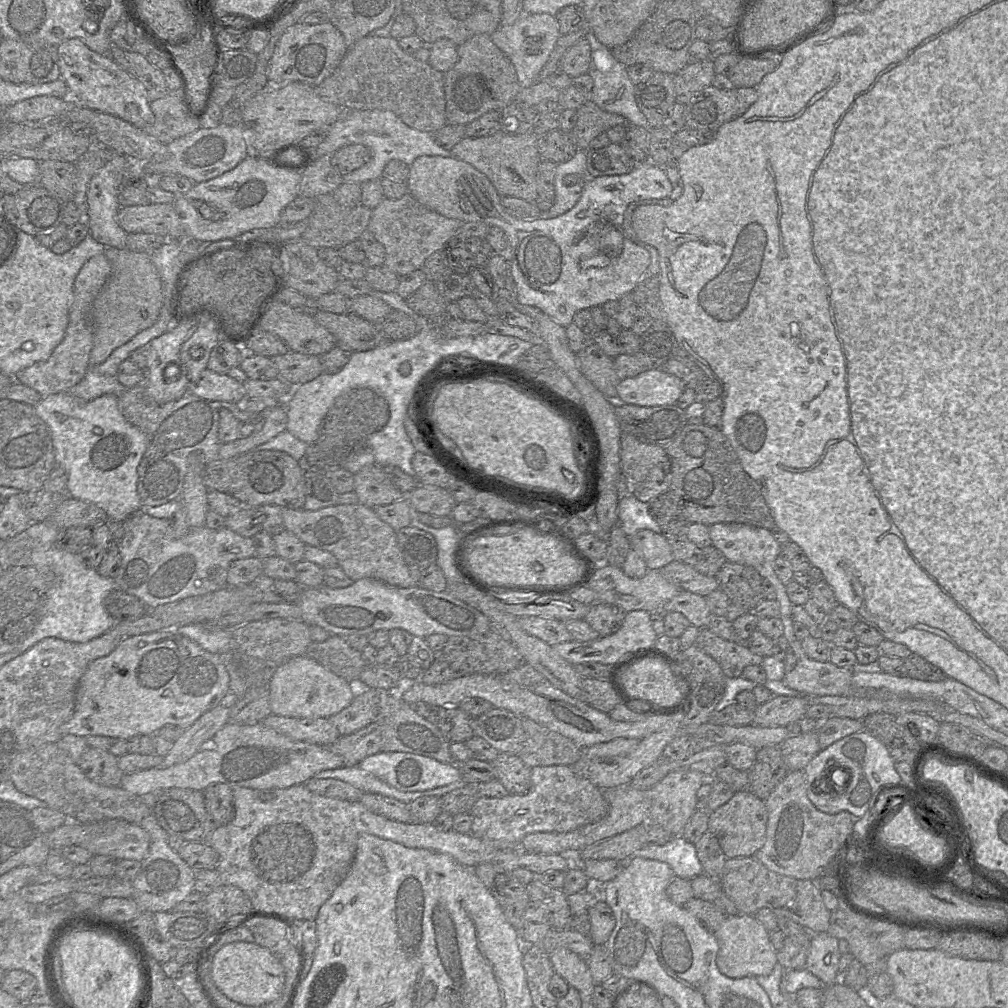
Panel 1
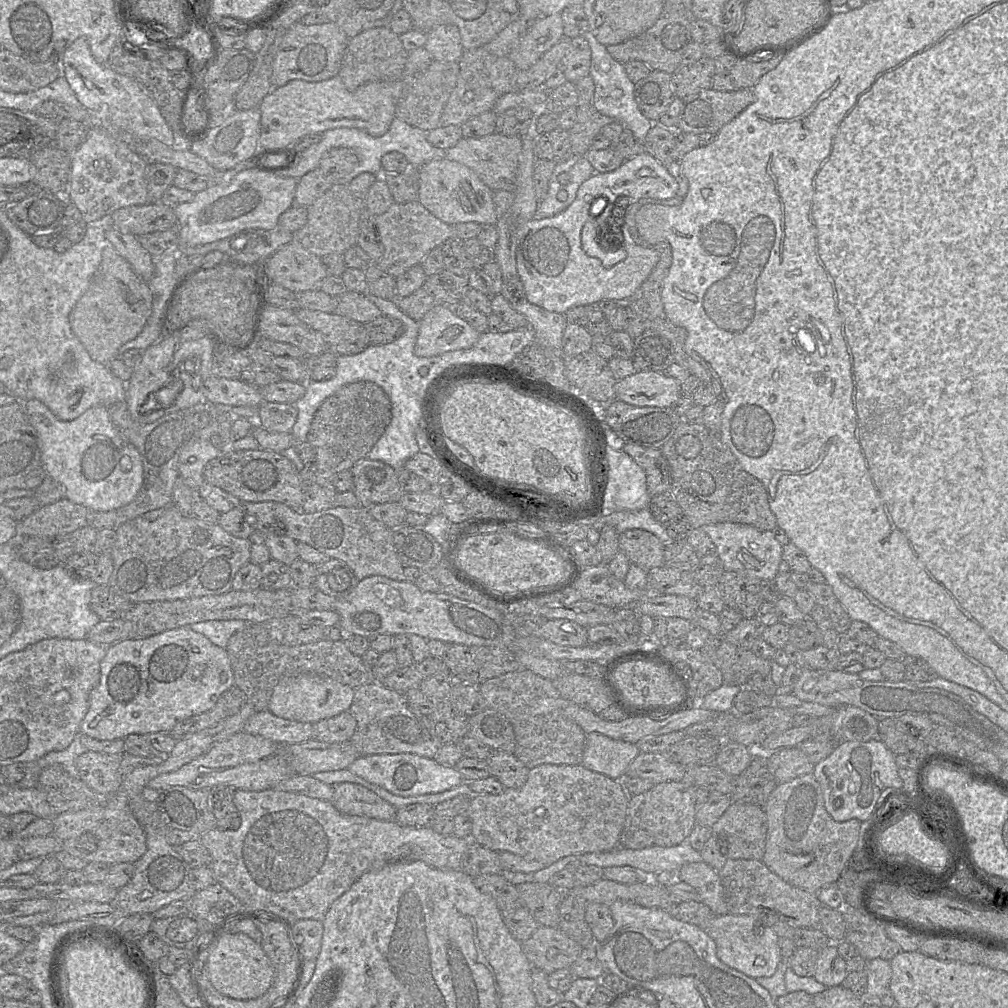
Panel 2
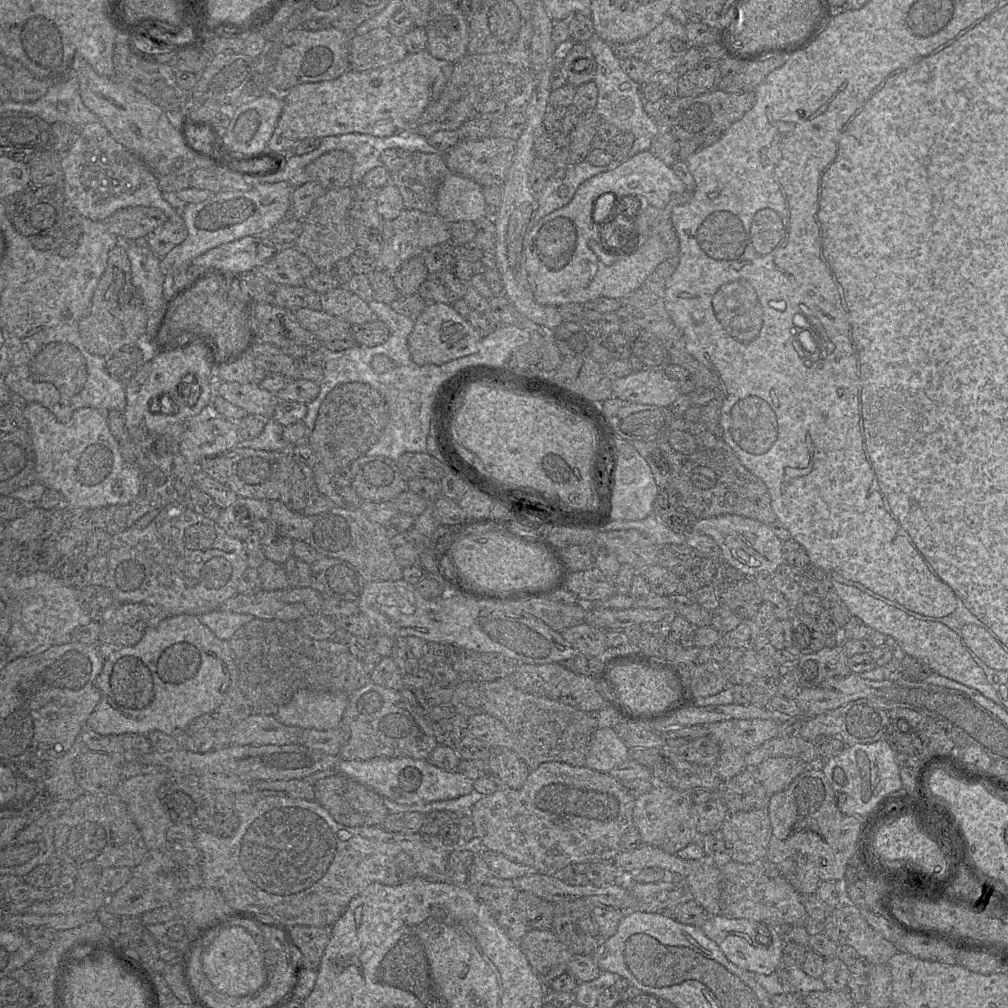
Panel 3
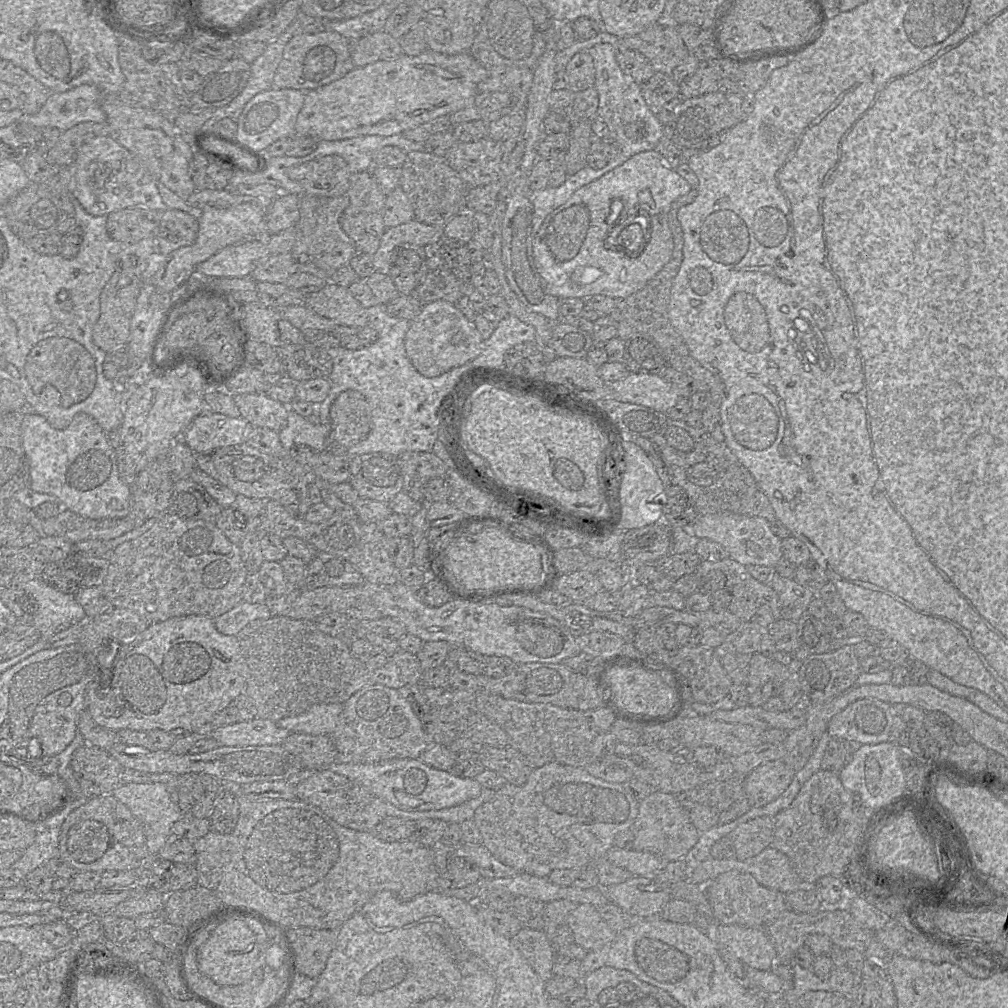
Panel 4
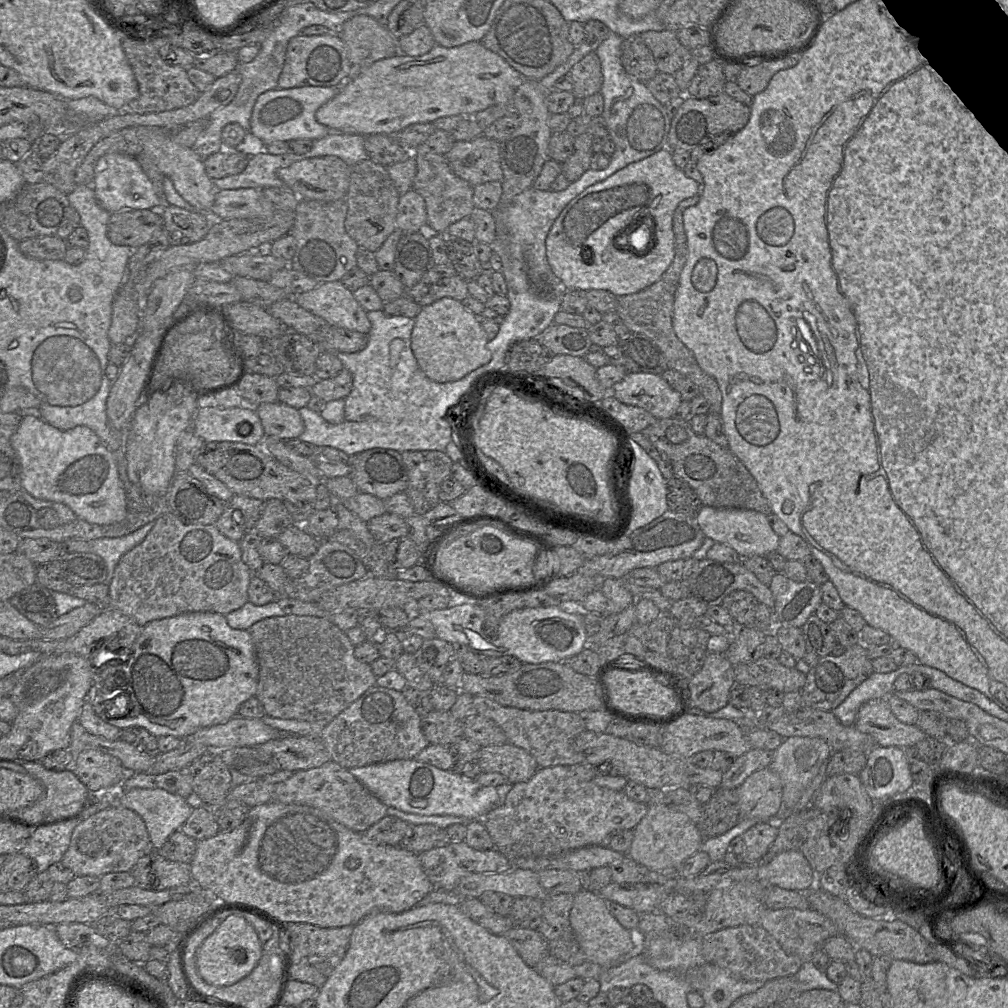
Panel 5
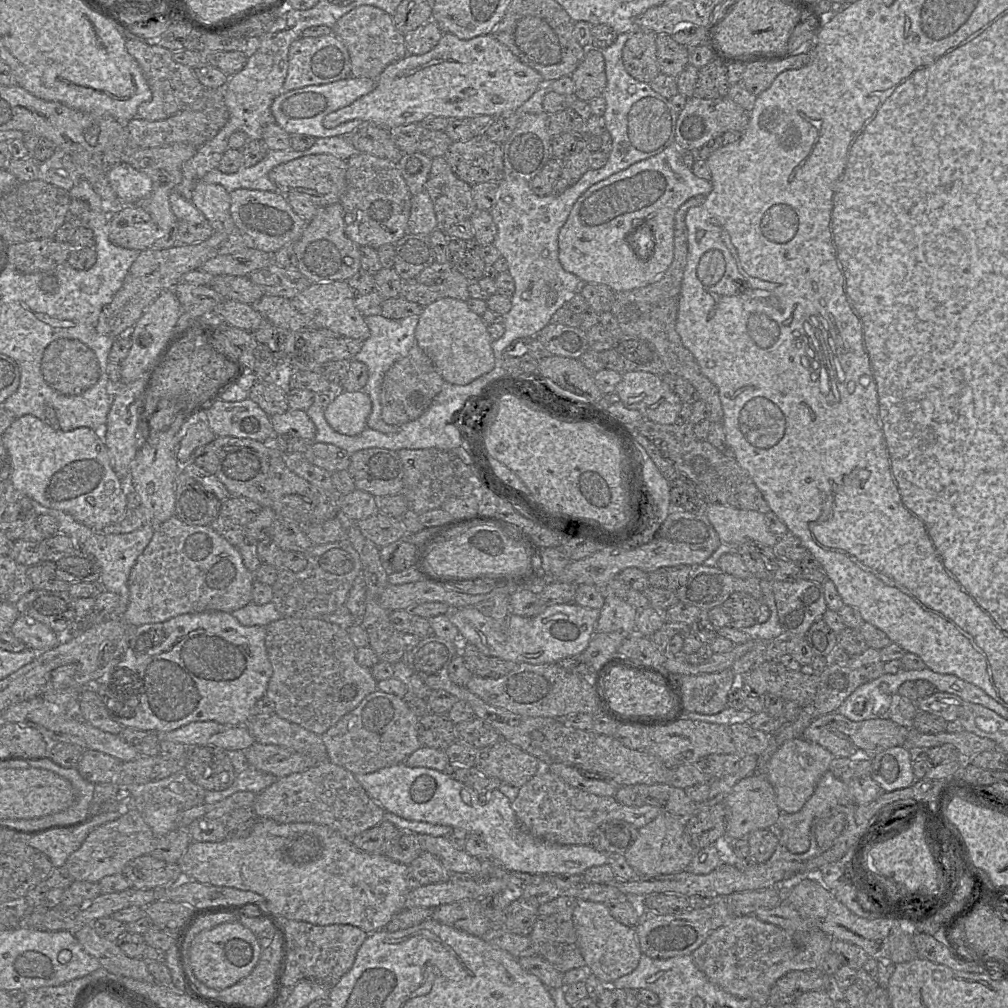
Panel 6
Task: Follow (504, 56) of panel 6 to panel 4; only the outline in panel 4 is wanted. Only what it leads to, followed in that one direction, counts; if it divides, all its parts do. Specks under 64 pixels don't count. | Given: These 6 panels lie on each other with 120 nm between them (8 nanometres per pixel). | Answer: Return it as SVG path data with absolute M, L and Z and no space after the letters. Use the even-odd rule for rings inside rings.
M427 49L418 56L405 54L393 60L377 61L364 67L355 67L344 77L305 92L303 106L295 124L296 137L317 140L342 140L363 135L391 136L417 128L443 115L451 115L475 106L477 86L488 76L488 69L469 52L445 55Z

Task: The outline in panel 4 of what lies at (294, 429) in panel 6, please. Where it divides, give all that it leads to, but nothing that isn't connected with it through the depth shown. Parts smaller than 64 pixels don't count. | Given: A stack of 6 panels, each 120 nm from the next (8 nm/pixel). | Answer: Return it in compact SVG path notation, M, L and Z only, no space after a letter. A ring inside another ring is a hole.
M265 392L233 395L240 416L249 424L279 432L287 425L289 407Z

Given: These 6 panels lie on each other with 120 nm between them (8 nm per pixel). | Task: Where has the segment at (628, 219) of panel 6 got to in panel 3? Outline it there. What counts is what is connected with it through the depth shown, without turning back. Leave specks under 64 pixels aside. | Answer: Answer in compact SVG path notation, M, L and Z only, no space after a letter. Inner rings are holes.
M650 151L615 162L609 170L583 182L566 206L544 216L528 236L526 270L532 280L534 300L558 307L569 303L582 305L599 297L622 300L629 296L665 259L665 244L658 235L643 235L630 252L614 252L619 249L607 242L618 216L618 203L625 196L635 196L650 206L664 207L685 191L685 184L672 167ZM602 227L609 227L609 231L601 240Z

